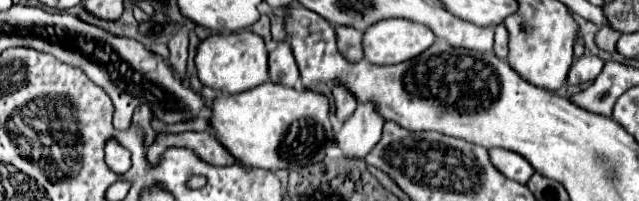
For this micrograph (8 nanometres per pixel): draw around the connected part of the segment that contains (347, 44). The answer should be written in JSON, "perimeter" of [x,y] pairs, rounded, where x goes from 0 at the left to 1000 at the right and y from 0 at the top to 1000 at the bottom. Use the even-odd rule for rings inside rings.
{"perimeter":[[[524,129],[527,159],[527,209],[531,209],[531,259],[537,259],[537,279],[543,299],[565,299],[568,289],[568,169],[556,139],[537,139],[537,129]]]}

